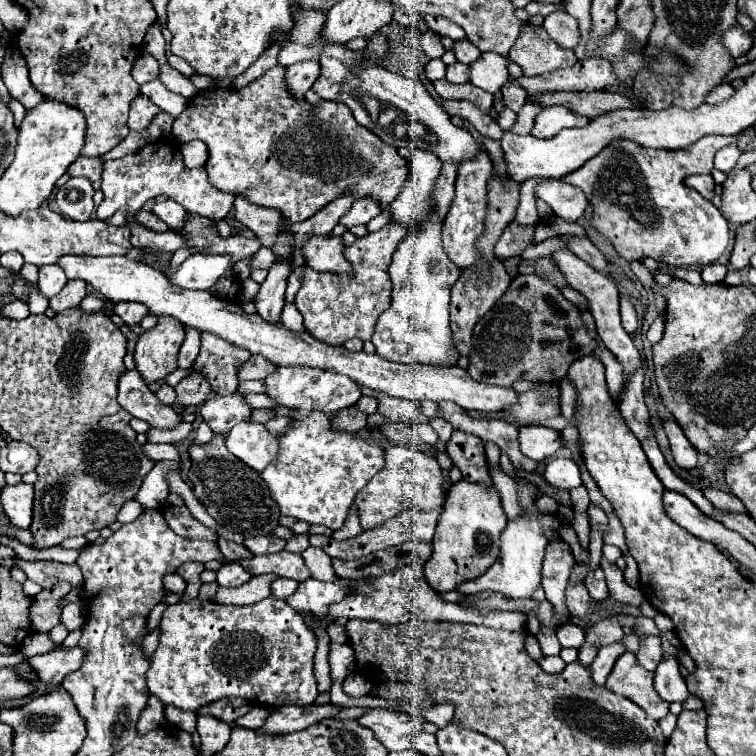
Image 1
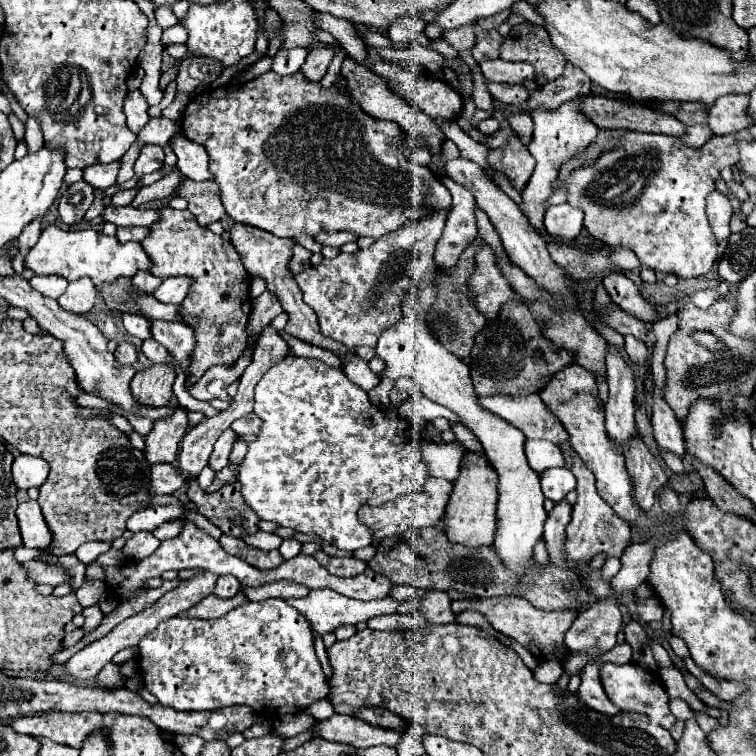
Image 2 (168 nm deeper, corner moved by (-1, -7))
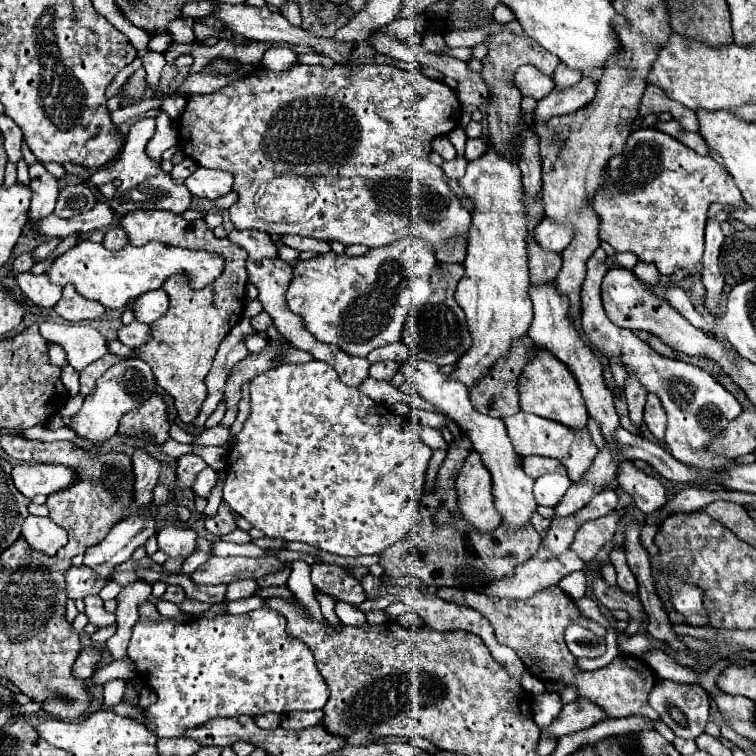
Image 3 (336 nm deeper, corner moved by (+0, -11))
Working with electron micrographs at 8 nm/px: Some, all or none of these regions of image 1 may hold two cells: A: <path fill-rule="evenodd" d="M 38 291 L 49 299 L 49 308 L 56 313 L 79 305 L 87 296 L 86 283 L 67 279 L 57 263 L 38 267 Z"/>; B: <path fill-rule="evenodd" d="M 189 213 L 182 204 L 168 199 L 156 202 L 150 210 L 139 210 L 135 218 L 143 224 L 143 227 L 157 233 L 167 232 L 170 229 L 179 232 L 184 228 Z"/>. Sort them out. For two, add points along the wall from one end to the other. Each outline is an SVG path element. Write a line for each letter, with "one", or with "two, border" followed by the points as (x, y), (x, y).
A: two, border (68, 279), (58, 293), (49, 299)
B: two, border (149, 211), (152, 211), (159, 217), (169, 229)

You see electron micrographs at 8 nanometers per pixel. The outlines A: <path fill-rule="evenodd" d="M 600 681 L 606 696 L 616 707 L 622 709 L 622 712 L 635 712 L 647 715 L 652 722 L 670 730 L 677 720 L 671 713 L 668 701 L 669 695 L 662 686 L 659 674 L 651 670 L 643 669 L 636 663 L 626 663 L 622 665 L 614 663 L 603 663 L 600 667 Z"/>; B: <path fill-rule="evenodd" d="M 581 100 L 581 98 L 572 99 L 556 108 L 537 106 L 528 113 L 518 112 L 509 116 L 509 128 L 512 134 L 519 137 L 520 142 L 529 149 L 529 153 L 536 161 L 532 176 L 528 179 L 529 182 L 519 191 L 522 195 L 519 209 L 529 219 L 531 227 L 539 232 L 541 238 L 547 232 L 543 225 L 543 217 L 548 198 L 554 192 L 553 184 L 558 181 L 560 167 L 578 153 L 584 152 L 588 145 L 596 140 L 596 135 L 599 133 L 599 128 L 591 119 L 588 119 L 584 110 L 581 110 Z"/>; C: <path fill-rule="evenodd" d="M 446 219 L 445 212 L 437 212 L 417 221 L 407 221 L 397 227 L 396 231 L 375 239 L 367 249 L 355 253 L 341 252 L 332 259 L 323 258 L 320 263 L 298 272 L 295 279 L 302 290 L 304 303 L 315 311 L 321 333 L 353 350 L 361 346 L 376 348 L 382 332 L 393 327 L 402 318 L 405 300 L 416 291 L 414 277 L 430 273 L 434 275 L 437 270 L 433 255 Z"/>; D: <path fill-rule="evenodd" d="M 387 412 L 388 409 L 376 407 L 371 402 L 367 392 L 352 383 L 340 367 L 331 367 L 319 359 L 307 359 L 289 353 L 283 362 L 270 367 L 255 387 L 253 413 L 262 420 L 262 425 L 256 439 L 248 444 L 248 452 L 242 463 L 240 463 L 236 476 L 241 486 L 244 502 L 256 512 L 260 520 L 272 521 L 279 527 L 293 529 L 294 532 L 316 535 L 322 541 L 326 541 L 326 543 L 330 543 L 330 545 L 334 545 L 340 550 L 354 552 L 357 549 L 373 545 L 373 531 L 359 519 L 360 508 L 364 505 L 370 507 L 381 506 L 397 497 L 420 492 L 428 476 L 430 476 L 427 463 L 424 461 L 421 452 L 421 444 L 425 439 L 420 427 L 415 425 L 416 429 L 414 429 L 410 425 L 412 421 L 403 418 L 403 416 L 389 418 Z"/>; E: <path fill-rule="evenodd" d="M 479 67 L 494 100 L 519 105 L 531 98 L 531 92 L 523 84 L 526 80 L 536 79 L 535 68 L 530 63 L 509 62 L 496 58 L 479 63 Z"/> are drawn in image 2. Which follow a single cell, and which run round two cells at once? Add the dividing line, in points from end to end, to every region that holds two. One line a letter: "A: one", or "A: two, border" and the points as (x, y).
A: one
B: two, border (529, 112), (532, 119), (532, 138), (527, 146)
C: one
D: one
E: two, border (486, 80), (504, 82), (522, 84)

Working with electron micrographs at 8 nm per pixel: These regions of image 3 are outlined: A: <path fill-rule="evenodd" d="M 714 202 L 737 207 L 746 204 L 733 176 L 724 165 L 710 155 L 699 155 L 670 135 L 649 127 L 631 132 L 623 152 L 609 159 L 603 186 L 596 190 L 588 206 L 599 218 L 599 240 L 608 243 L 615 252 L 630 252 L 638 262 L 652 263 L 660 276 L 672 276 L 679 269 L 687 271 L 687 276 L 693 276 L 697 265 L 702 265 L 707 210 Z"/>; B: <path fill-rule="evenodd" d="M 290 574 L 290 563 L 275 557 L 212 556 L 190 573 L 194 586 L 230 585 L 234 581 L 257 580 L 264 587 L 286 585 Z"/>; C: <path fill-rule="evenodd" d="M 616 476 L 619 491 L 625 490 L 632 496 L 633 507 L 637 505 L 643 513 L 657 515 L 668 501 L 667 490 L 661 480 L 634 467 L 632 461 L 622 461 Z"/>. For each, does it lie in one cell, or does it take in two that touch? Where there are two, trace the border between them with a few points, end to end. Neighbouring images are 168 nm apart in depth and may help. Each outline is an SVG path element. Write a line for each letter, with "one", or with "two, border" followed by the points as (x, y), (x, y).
A: one
B: two, border (289, 568), (284, 567), (268, 572), (257, 580)
C: one

